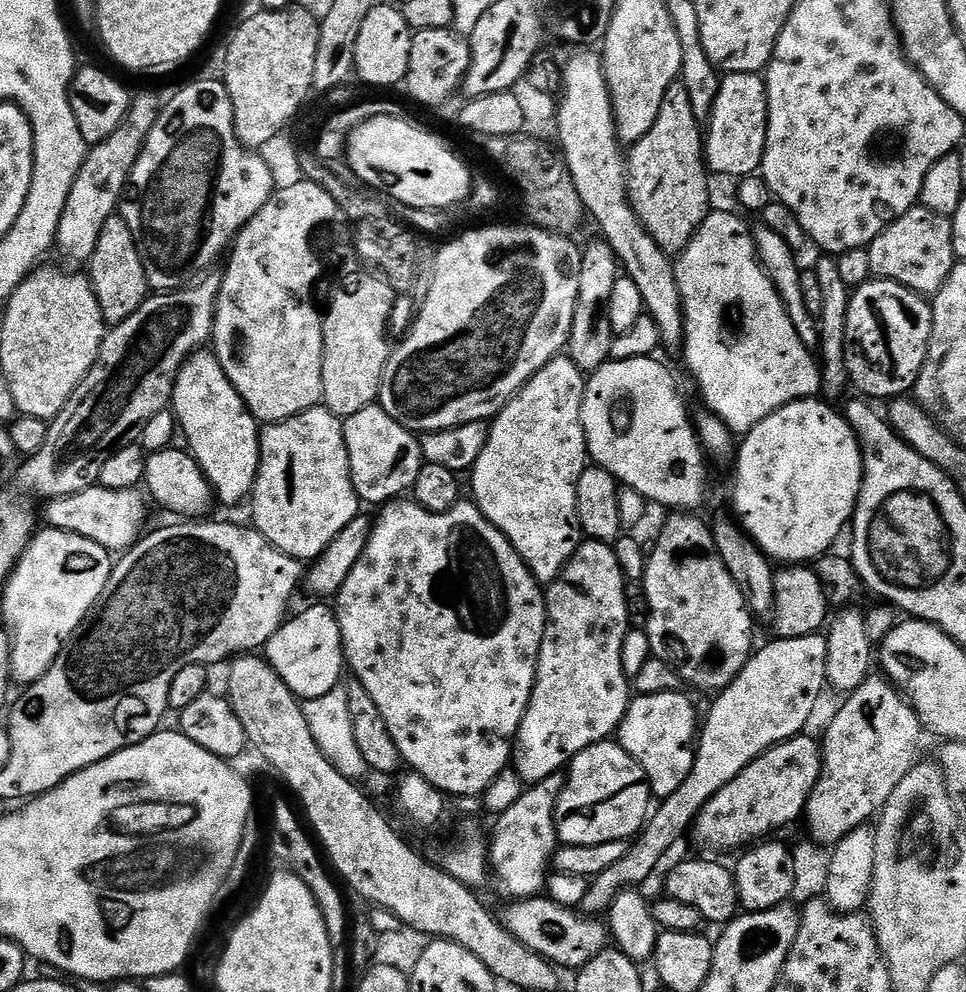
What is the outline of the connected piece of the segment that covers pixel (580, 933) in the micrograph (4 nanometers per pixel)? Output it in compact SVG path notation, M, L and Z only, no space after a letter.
M546 896L511 903L502 915L502 923L512 936L528 949L534 950L553 965L579 970L603 951L608 942L608 931L603 921L574 911L571 907L555 903Z

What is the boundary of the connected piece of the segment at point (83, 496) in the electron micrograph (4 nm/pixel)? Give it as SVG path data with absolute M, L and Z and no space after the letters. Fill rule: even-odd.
M93 486L85 490L85 492L70 494L69 496L57 496L47 501L45 508L48 509L46 509L45 512L43 509L42 516L43 519L44 516L48 519L48 521L46 521L47 527L57 528L63 532L73 532L82 538L86 538L90 542L94 542L98 546L107 548L109 553L120 554L131 548L137 540L141 539L142 533L145 531L144 500L146 501L145 493L136 488L114 490L113 488Z

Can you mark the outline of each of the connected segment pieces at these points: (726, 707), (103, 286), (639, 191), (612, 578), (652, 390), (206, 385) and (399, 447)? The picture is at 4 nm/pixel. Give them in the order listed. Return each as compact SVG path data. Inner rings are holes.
M813 634L776 638L773 641L761 652L759 649L753 654L748 665L713 699L717 700L708 712L708 721L705 724L703 721L696 761L690 774L678 786L678 790L674 790L674 794L659 801L660 809L651 813L628 853L587 885L582 903L585 913L607 913L617 894L629 886L640 886L655 870L656 863L675 846L680 834L693 827L696 816L711 796L718 794L718 790L730 783L751 760L758 759L763 752L801 735L807 729L804 727L816 708L820 684L822 688L827 639L823 635Z
M113 214L106 218L102 234L98 234L98 246L94 246L92 259L86 265L86 275L92 282L92 289L104 315L105 325L115 326L126 322L126 318L137 312L148 299L150 289L142 258L138 254L138 246L134 242L130 226L126 226L120 215Z
M677 82L666 90L654 126L650 126L640 141L631 145L626 156L628 202L642 227L663 252L683 252L701 222L708 217L710 180L704 177L704 172L702 124L694 114L686 86Z
M589 539L577 548L560 577L547 585L548 625L544 627L538 654L536 685L514 741L514 771L525 785L550 778L579 752L591 744L605 743L611 737L608 735L619 729L630 699L630 676L624 673L624 639L628 636L628 596L624 587L624 571L620 568L615 547Z
M643 356L642 358L630 358L629 360L614 360L609 359L607 364L604 364L597 372L591 373L587 377L585 386L584 386L584 401L582 402L582 414L580 415L580 423L584 425L584 437L586 438L586 442L588 443L588 454L593 465L604 468L612 475L613 478L617 480L623 487L625 488L633 488L634 490L638 490L638 494L642 494L645 500L651 502L653 505L661 504L664 508L672 508L668 510L696 510L696 507L699 506L700 503L704 500L704 495L708 492L708 464L709 461L706 459L706 453L704 448L700 444L700 439L696 436L696 430L693 424L693 421L690 419L690 412L688 416L688 408L684 405L684 400L680 397L680 392L676 389L676 380L671 376L670 373L667 372L666 369L663 368L662 365L656 361L656 358L652 356Z
M211 351L194 352L184 363L170 408L176 414L178 428L186 432L188 452L204 471L215 499L224 504L245 503L251 497L260 465L260 428Z
M379 403L358 410L344 420L346 450L350 458L352 481L361 501L383 506L403 497L418 478L422 457L419 439L398 421L390 418Z

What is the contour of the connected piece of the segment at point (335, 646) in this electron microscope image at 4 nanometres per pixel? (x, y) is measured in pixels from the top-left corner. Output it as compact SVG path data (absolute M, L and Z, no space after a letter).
M318 603L289 617L264 647L265 659L301 701L322 697L336 688L346 664L335 611L329 605L322 605L325 603Z

